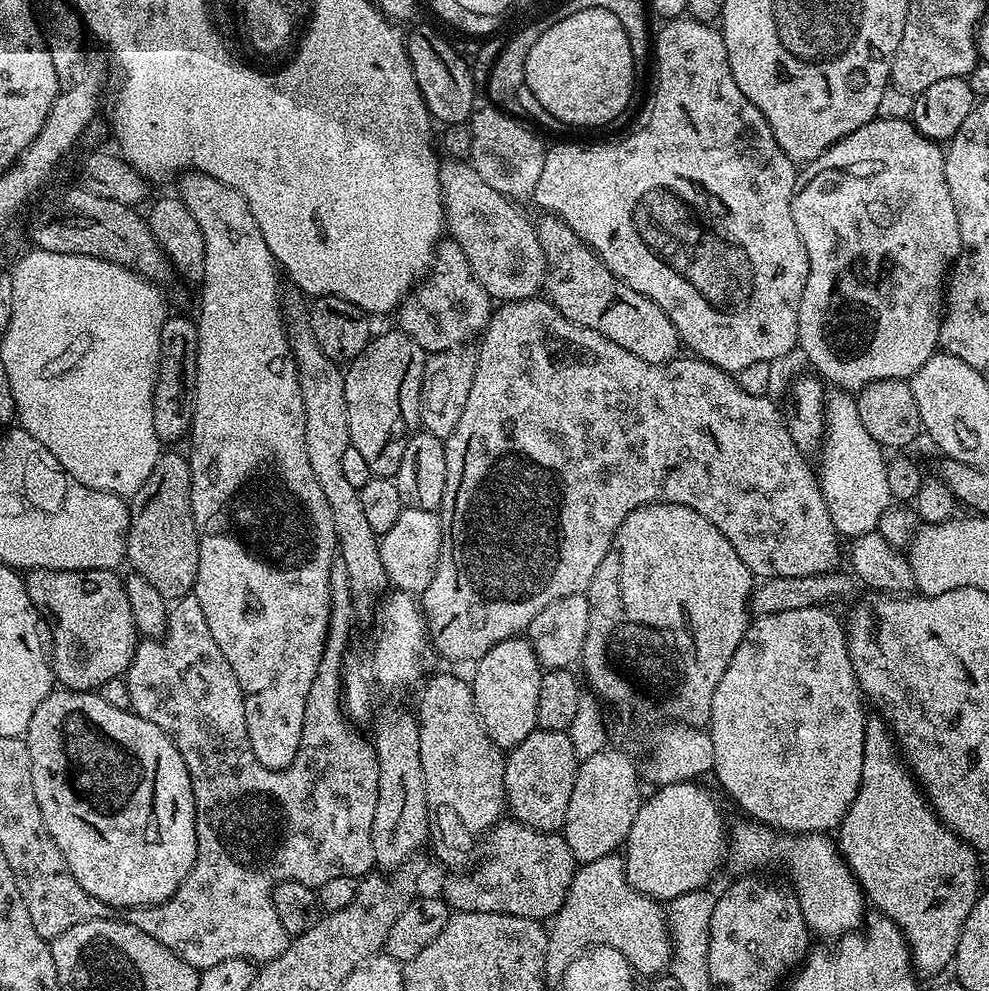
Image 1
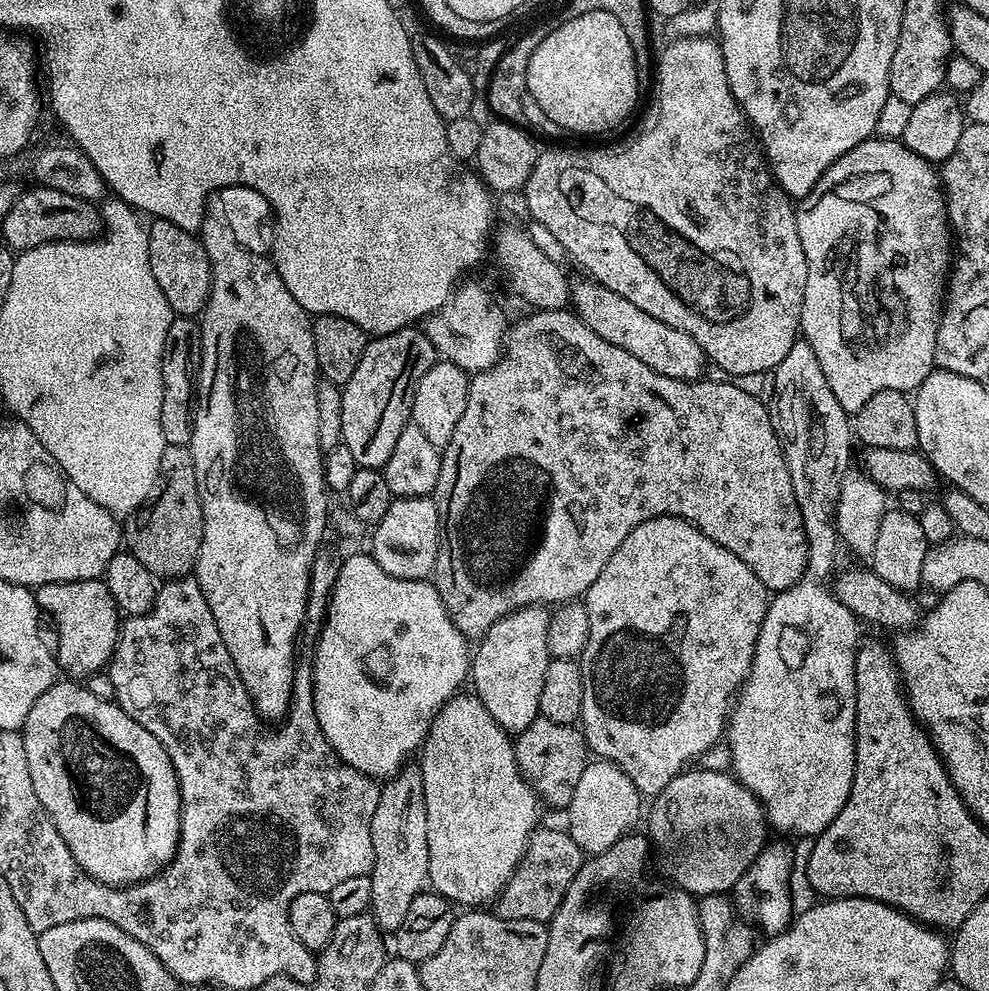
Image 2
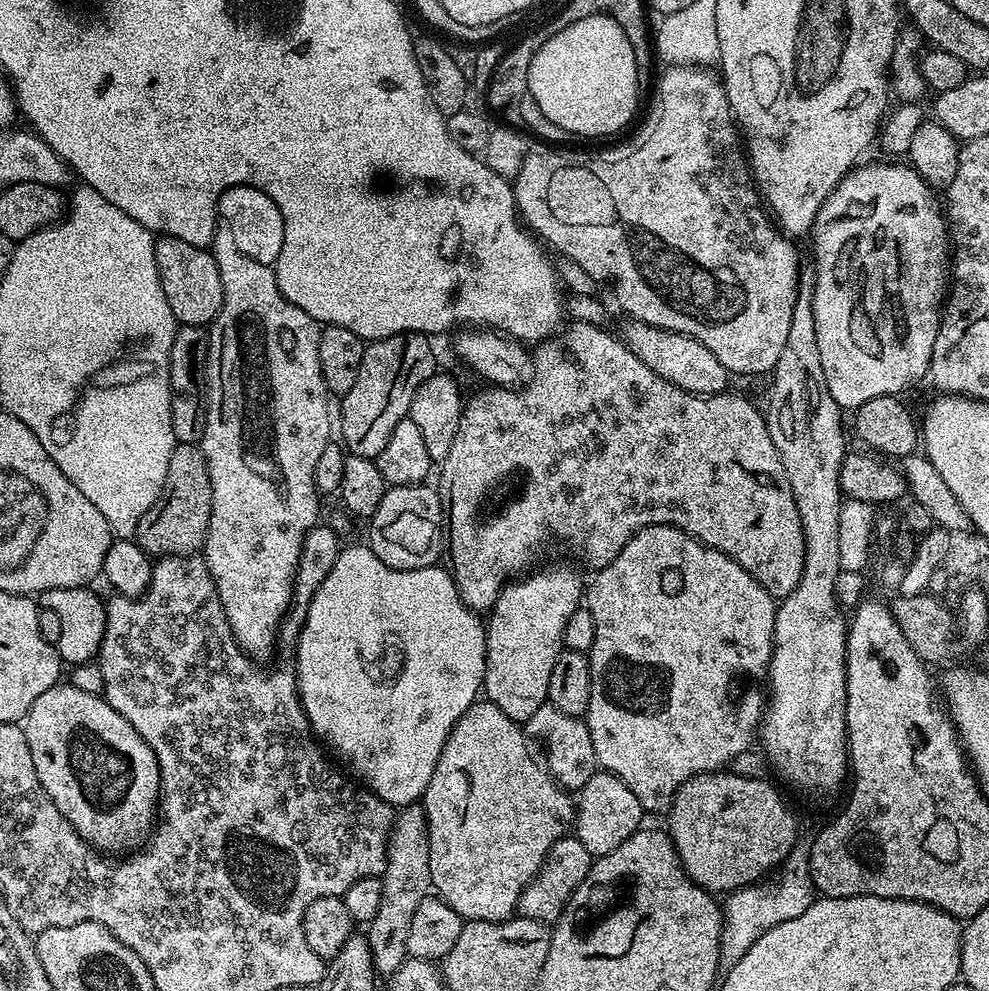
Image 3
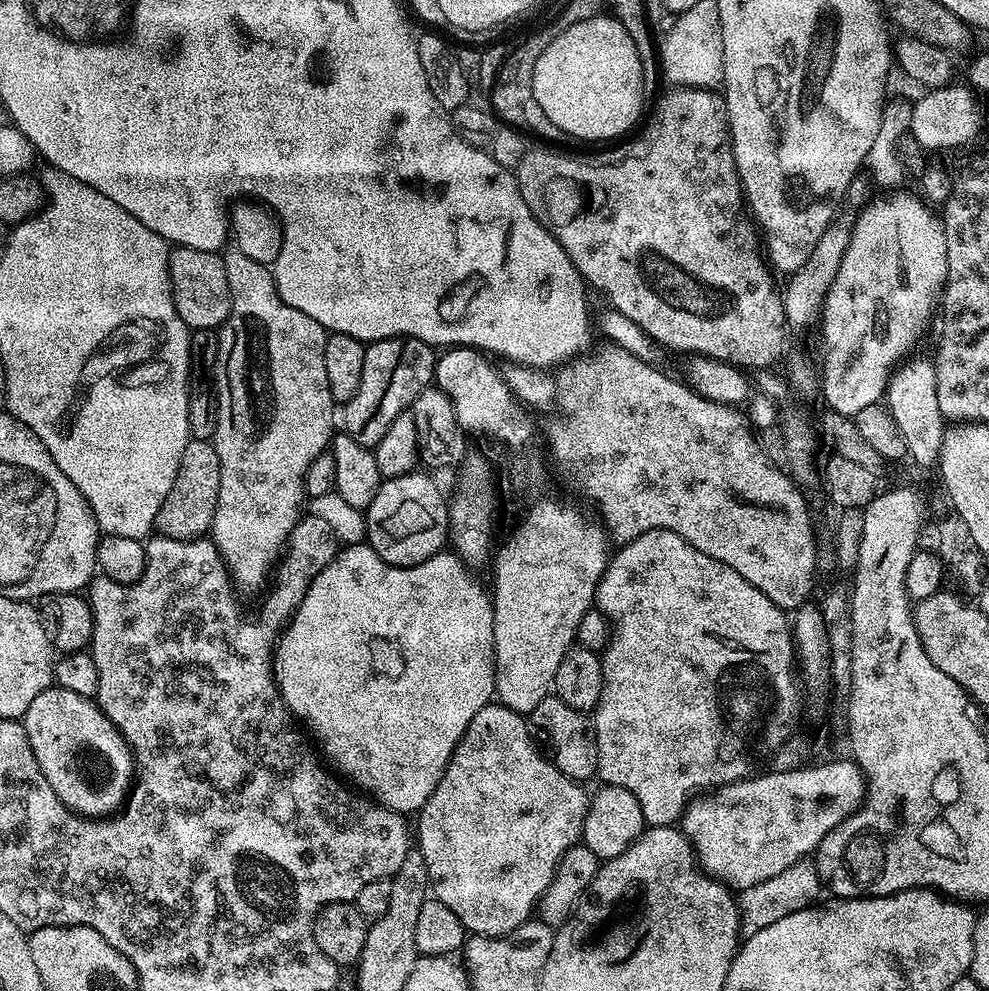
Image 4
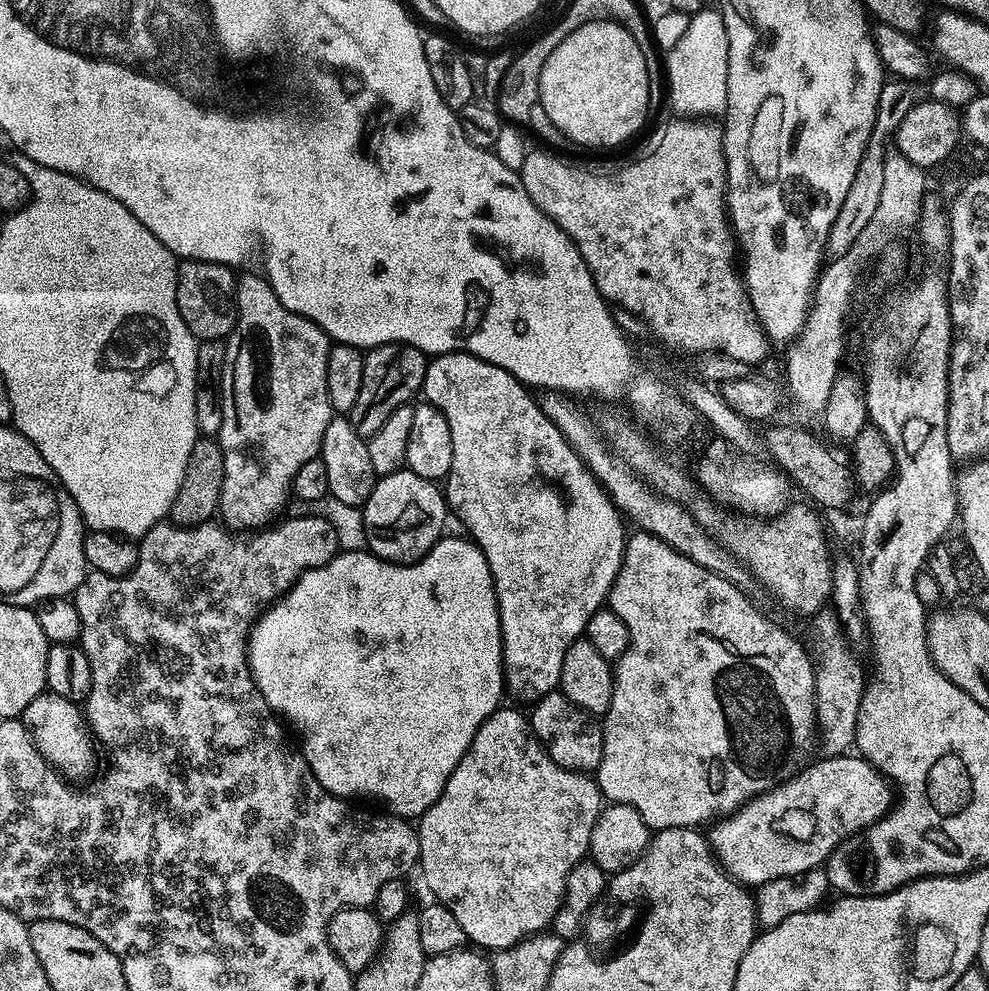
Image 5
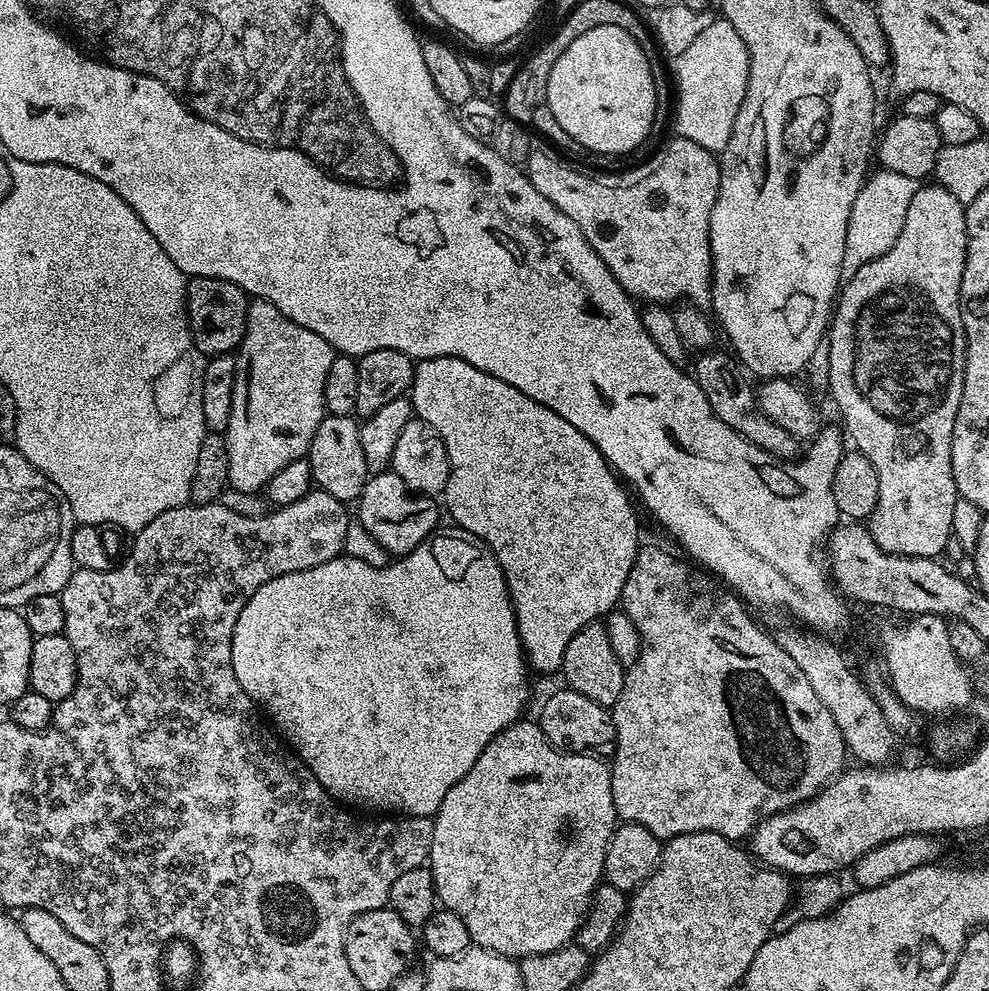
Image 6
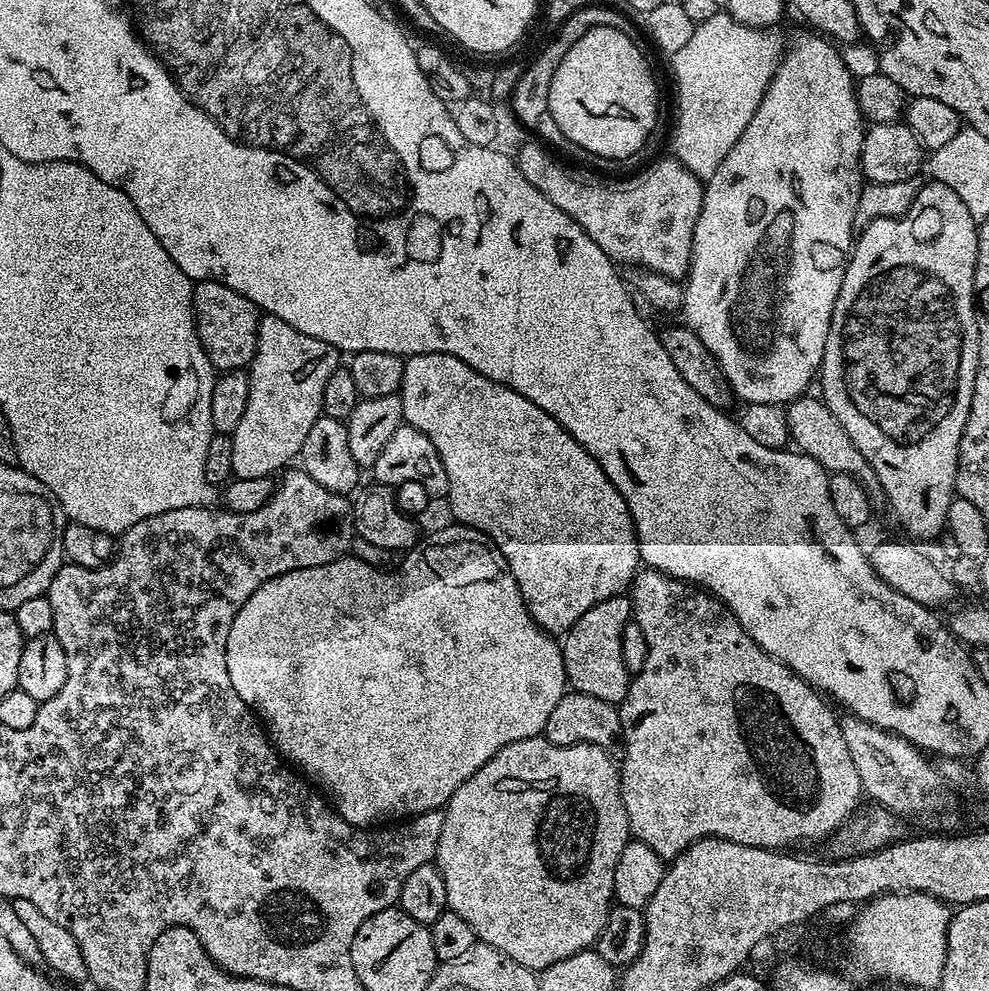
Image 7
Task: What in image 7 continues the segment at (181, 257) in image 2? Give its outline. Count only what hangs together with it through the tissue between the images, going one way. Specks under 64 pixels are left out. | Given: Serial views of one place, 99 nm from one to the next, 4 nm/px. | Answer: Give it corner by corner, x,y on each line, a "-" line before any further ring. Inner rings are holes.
213,280
199,281
192,290
192,315
196,317
196,333
205,354
210,358
213,368
231,370
247,369
256,356
258,346
258,326
261,311
250,298
242,298
238,290
222,286

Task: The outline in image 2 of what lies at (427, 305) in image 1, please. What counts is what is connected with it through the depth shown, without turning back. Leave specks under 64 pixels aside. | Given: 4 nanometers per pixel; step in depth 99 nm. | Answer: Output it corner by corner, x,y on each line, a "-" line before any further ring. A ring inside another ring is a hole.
463,284
453,291
446,304
423,321
422,330
443,359
466,373
475,374
490,370
490,366
500,361
506,339
506,323
503,310
482,285

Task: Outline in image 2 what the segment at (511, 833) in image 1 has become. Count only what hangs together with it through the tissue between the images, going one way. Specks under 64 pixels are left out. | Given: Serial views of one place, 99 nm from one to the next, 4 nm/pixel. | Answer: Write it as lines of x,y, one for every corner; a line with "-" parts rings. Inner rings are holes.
537,827
528,841
528,849
524,858
516,868
516,873
504,887
494,904
495,915
504,920
539,920
551,921
552,915
558,910
562,898
566,898
566,890
570,890
570,882
578,874
578,870
586,859
585,852
578,842
570,838
563,827

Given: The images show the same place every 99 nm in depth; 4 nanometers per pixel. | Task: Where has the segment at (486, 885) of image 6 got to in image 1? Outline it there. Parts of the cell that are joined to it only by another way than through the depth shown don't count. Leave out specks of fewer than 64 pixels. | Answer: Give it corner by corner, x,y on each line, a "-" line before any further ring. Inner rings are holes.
460,676
427,677
420,696
420,753
422,754
422,774
426,782
426,802
428,803
428,835
432,852
448,868
460,870
472,856
476,848
476,839
480,835
491,833
492,827
500,821
506,812
504,794
505,753
486,734
482,722
476,713
472,686

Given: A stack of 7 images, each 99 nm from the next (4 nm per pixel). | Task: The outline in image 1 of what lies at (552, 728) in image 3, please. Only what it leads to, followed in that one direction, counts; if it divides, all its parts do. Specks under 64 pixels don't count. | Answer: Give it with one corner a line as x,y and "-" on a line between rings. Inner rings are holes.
537,727
507,753
504,761
504,794
511,819
535,832
559,833
570,806
570,790
574,790
577,767
578,757
567,732

